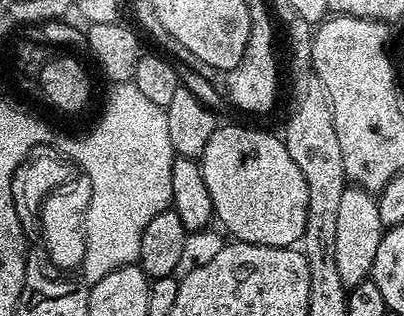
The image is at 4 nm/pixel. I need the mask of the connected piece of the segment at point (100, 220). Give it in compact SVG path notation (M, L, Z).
M134 80L121 81L110 86L107 102L103 105L103 114L99 117L95 129L87 137L77 141L76 152L82 161L92 168L94 180L94 206L90 211L90 250L82 258L87 268L88 282L100 281L109 271L119 265L138 262L141 235L149 221L171 205L173 195L173 163L177 154L173 139L169 139L169 119L162 105L152 103L142 91L137 91Z

